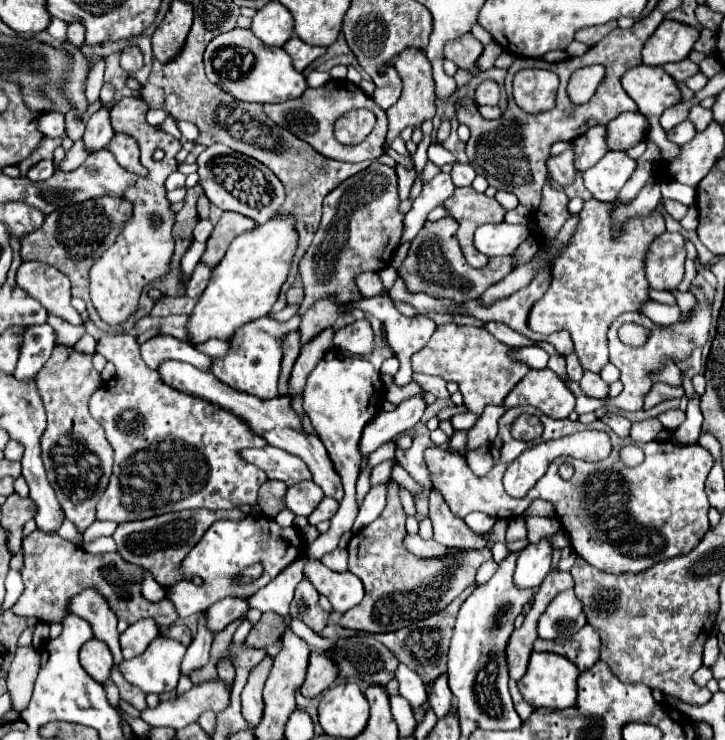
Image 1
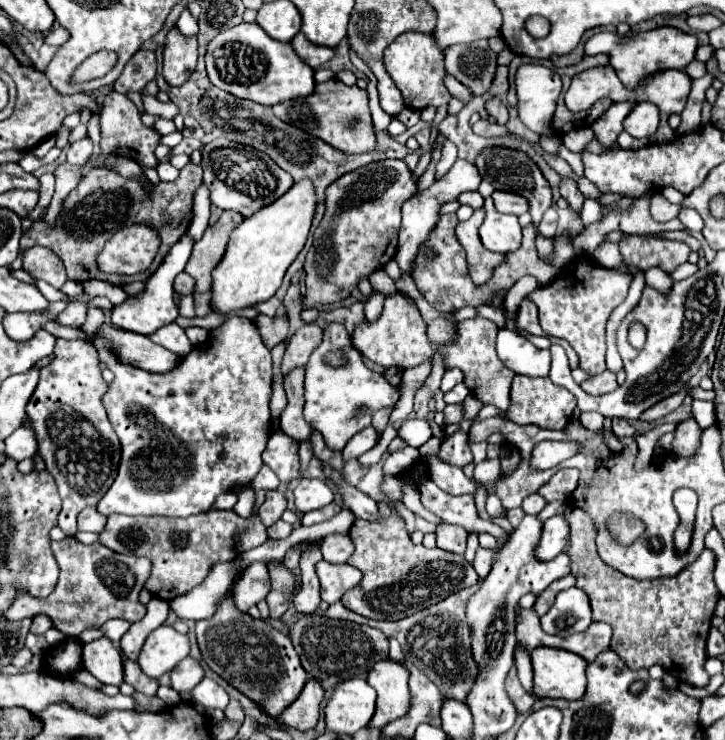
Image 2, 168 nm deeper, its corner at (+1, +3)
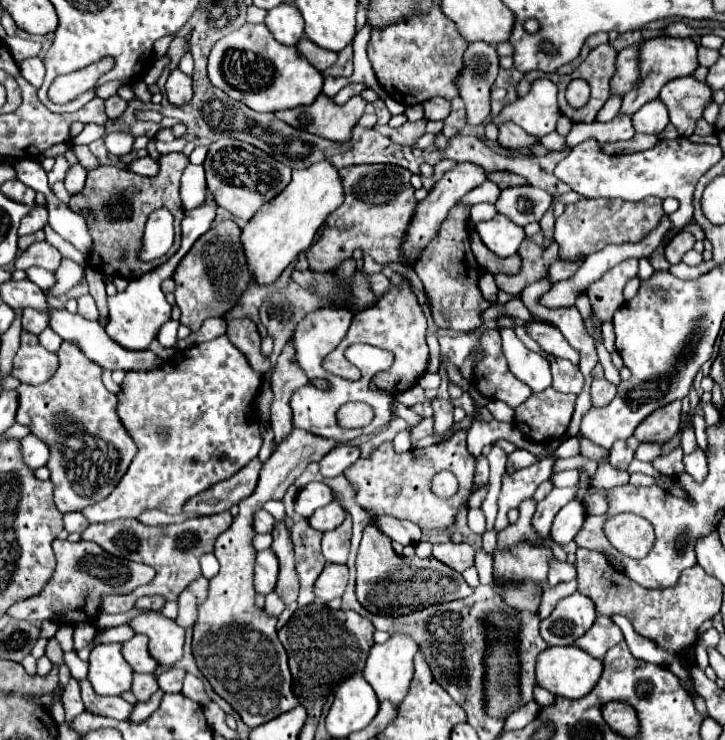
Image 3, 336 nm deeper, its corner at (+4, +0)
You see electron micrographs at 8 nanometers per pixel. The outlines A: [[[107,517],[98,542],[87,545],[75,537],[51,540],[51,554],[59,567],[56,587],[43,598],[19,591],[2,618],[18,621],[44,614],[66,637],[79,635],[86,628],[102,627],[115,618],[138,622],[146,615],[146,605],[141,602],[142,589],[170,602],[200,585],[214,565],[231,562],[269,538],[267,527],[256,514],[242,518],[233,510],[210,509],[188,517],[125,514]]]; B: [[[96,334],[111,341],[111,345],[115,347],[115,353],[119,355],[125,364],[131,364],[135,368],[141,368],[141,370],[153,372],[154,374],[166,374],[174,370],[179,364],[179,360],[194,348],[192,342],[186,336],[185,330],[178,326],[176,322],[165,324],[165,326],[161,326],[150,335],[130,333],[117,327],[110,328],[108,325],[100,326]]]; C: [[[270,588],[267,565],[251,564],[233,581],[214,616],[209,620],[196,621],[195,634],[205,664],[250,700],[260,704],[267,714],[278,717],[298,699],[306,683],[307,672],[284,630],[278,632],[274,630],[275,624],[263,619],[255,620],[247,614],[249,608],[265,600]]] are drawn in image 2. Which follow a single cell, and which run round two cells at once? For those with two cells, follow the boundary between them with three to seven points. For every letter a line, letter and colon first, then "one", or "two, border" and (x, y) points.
A: two, border (99, 540), (115, 551), (145, 556), (149, 560), (150, 571), (144, 584), (145, 588)
B: two, border (146, 336), (156, 344), (162, 345), (176, 353), (181, 358)
C: two, border (228, 594), (233, 605), (240, 612), (246, 613)

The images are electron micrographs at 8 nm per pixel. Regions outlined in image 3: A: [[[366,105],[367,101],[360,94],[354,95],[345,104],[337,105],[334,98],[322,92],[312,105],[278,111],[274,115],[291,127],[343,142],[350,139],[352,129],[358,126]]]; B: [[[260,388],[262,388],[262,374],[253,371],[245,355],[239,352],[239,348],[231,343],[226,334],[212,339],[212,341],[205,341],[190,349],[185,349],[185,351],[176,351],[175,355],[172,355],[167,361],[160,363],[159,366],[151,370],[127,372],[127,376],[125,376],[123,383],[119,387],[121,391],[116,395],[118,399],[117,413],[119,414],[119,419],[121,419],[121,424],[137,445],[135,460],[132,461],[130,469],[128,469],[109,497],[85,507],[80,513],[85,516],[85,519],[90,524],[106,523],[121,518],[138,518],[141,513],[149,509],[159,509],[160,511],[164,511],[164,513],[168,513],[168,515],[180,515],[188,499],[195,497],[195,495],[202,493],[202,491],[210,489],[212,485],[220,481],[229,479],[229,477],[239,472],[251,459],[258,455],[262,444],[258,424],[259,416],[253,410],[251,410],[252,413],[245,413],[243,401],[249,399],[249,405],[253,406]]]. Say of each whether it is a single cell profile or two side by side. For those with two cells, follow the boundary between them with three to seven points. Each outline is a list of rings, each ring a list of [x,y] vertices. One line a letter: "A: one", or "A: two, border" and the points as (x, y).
A: one
B: one

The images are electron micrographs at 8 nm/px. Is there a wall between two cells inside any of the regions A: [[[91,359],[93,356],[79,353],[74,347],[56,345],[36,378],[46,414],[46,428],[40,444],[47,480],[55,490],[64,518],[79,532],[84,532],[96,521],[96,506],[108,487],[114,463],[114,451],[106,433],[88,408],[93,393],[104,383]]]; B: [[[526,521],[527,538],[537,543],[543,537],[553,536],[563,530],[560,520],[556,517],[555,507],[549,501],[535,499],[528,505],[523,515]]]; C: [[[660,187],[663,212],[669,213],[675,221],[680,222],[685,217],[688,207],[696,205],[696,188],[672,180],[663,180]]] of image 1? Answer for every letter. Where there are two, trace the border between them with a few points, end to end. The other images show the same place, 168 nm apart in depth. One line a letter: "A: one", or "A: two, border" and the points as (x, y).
A: one
B: two, border (555, 516), (545, 517), (531, 514), (525, 517)
C: two, border (663, 198), (676, 199), (687, 207)

